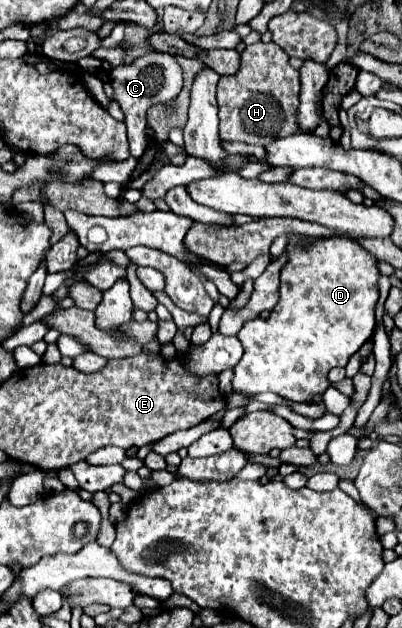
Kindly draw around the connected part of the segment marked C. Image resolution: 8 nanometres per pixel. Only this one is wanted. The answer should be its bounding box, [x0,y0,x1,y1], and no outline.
[109,51,183,157]

